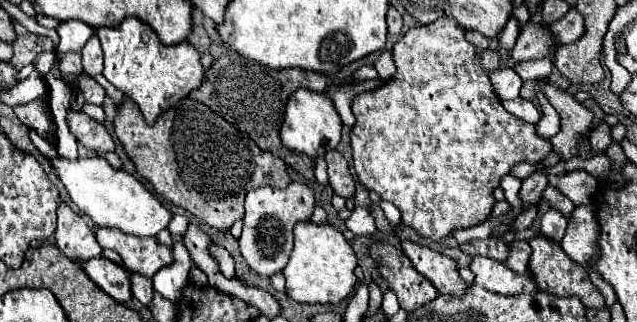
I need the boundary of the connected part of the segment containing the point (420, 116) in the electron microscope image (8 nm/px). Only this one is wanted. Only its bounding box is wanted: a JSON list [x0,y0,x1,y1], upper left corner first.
[350,17,554,241]

